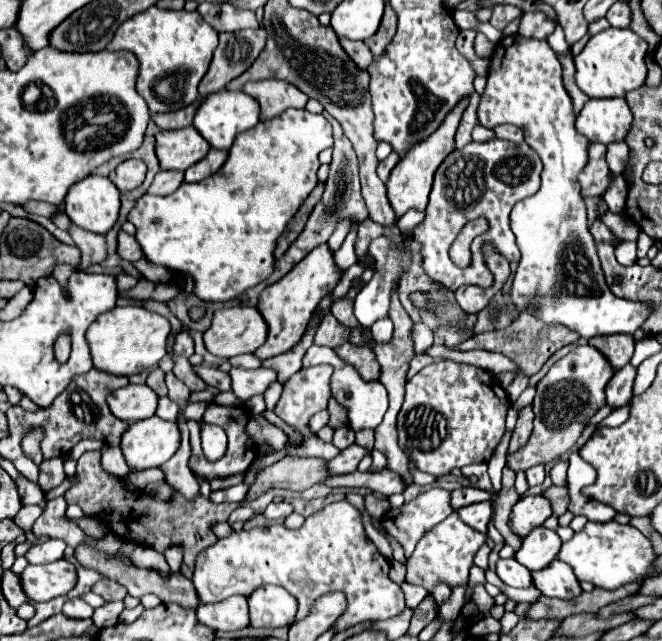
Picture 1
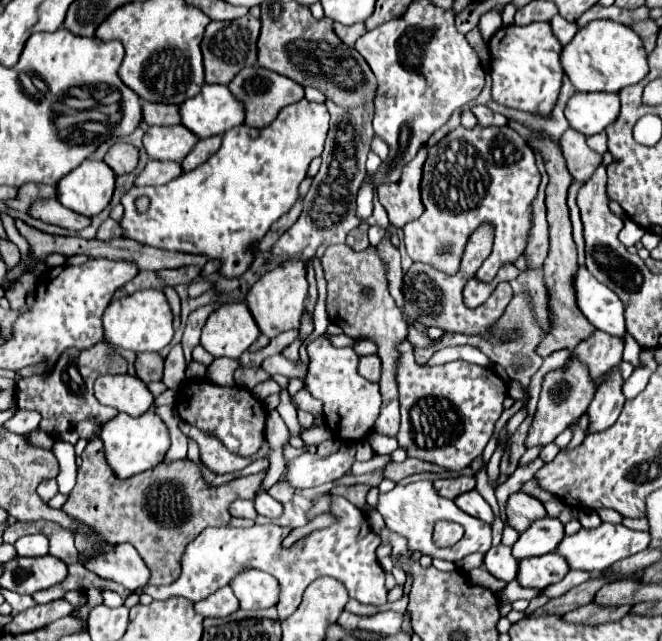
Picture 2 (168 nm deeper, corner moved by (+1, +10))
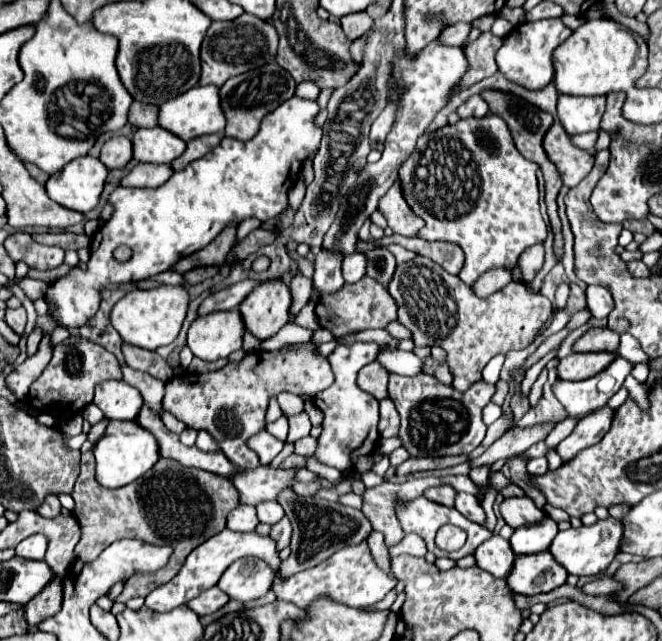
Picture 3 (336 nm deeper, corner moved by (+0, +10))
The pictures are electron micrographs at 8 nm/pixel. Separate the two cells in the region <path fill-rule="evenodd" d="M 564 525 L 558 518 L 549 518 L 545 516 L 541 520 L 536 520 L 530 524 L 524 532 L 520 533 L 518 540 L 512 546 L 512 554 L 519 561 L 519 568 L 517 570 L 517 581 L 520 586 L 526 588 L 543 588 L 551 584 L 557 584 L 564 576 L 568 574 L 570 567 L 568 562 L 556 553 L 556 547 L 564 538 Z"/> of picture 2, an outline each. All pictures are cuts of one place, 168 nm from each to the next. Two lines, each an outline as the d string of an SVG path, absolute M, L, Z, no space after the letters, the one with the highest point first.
M545 516L541 520L536 520L519 534L520 538L511 547L512 554L520 561L555 552L565 536L564 530L564 525L558 518Z
M556 552L543 554L543 557L524 558L519 561L517 581L526 588L543 588L557 584L568 574L568 562Z

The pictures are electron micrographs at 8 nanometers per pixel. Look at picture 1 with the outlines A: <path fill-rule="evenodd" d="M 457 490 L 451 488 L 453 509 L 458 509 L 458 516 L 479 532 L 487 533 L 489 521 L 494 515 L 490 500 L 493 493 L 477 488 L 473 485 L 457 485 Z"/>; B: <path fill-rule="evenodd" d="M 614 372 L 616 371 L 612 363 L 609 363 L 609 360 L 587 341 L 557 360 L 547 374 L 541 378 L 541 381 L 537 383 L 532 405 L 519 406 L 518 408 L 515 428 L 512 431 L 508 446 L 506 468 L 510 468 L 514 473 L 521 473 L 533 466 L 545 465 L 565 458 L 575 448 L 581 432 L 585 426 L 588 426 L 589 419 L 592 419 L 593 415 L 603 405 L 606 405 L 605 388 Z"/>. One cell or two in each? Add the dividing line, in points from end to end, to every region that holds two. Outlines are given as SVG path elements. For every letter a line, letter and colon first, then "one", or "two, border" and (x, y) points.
A: two, border (489, 501), (478, 501), (457, 508)
B: two, border (532, 405), (533, 427), (531, 433), (523, 446), (508, 453)

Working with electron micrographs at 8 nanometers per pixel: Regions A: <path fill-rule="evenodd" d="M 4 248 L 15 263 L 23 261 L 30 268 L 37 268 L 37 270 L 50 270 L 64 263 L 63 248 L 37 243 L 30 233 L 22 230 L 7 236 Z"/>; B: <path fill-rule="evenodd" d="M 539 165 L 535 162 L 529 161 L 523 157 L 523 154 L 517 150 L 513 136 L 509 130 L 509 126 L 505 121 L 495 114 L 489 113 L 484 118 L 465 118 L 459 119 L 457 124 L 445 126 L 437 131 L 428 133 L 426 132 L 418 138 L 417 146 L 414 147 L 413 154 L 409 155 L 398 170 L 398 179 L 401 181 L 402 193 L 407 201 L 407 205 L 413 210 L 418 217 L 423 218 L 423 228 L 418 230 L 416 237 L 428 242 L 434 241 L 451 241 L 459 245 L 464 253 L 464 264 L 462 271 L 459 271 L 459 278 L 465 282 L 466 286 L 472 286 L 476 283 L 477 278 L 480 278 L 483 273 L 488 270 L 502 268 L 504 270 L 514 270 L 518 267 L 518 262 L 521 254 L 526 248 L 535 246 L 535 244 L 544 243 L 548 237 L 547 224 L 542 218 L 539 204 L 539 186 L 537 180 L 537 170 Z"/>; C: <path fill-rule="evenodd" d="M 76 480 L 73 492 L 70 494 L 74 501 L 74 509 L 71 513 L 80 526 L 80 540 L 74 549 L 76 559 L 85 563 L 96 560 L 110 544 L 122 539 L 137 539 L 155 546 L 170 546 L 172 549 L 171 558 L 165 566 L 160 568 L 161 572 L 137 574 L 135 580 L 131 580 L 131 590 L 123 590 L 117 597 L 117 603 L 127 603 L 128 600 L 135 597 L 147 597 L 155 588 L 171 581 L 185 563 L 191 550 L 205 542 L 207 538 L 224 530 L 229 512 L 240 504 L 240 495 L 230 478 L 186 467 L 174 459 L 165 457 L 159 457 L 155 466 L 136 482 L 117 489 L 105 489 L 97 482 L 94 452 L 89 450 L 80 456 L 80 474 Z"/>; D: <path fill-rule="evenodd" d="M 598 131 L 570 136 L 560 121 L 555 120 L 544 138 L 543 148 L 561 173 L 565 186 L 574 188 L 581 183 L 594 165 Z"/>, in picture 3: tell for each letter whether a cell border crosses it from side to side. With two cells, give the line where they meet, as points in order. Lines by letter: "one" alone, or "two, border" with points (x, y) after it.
A: one
B: one
C: one
D: two, border (570, 136), (570, 140), (575, 145), (593, 154)

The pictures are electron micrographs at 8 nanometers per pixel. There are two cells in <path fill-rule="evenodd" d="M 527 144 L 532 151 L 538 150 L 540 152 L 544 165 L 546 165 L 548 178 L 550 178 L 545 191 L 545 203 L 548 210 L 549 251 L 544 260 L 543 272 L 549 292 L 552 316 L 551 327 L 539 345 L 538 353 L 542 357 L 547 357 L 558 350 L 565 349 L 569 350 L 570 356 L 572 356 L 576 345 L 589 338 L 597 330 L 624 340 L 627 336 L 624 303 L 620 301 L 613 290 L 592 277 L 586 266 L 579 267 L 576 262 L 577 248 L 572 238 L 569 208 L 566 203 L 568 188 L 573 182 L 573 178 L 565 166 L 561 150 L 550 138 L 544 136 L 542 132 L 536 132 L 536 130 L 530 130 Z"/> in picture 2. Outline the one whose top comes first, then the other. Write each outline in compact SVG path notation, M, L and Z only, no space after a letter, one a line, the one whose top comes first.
M530 130L530 137L527 140L527 144L532 151L538 150L540 152L542 160L544 160L544 165L546 165L548 178L550 178L545 191L545 203L546 209L548 210L549 251L548 256L544 260L543 272L549 292L549 304L552 316L551 327L546 333L543 342L539 345L538 353L542 357L547 357L558 350L565 349L569 350L570 356L572 356L578 343L583 342L584 339L589 338L591 334L597 332L597 328L582 314L574 289L574 280L579 265L576 262L577 248L572 238L569 208L566 203L568 188L573 182L573 178L565 166L565 160L559 147L550 138L544 136L542 132Z
M586 266L578 267L574 289L578 306L588 321L597 330L624 340L627 336L624 303L618 295L592 277Z

